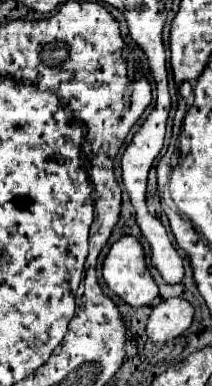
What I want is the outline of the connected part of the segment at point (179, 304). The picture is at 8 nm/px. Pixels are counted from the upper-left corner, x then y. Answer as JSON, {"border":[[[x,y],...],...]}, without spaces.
{"border":[[[180,297],[166,299],[152,309],[152,315],[146,325],[146,333],[156,343],[170,341],[190,327],[192,317],[194,317],[194,309],[186,299]]]}

